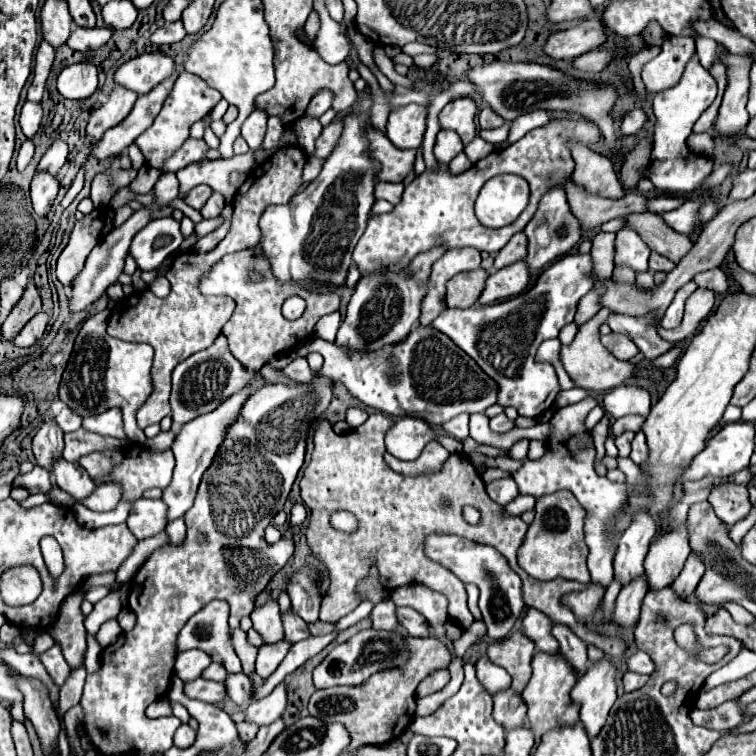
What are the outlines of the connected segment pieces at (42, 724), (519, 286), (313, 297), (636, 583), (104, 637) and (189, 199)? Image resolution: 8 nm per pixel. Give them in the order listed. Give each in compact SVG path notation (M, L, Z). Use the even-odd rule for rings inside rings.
M15 676L15 680L23 694L25 716L31 720L41 740L43 752L49 754L57 746L57 734L59 734L59 720L49 698L49 688L39 678L31 676Z
M525 260L509 264L505 268L493 272L487 278L487 284L485 284L485 290L481 292L479 302L485 306L485 304L493 304L501 298L517 296L527 288L529 278L531 278L531 270Z
M251 250L225 254L201 282L201 293L207 296L231 296L237 302L231 320L223 326L223 334L229 340L229 348L233 356L245 368L253 368L253 370L261 368L271 356L277 356L289 350L291 346L311 338L317 320L323 314L335 312L339 308L339 296L335 294L319 294L315 290L297 288L295 284L277 284L277 280L273 280L273 274L269 272L269 264L265 256L253 256ZM249 272L261 274L263 280L251 282ZM289 296L301 296L303 300L307 300L307 308L303 316L297 320L287 320L281 314L281 306Z
M639 576L621 588L615 602L615 614L613 614L613 620L619 626L635 626L635 622L639 620L641 600L647 590L649 590L649 584L645 576Z
M111 618L111 620L107 620L103 626L101 626L101 630L99 630L99 634L97 634L97 642L101 644L101 646L109 646L109 644L113 644L115 640L117 640L117 636L121 634L123 630L121 630L121 626L117 624L117 618Z
M199 184L199 186L191 188L191 190L185 194L183 200L185 200L187 206L191 206L191 208L195 208L195 210L201 210L209 196L211 196L211 188L205 186L205 184Z

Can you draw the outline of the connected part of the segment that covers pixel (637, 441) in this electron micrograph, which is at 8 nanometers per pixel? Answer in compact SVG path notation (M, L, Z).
M637 432L635 438L633 438L633 450L631 450L631 460L635 464L645 464L647 462L647 456L649 456L649 448L647 448L647 442L645 442L645 434L643 432Z

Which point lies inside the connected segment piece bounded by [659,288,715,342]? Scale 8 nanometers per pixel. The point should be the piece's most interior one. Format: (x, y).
(699, 305)

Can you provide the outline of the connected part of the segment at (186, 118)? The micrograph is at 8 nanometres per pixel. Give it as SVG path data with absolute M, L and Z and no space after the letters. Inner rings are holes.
M181 72L171 94L167 96L161 112L153 120L153 124L135 140L135 144L141 148L147 164L153 168L161 168L163 160L169 158L189 138L189 126L193 122L201 120L219 102L219 98L221 98L219 92L209 88L201 78L193 78L193 74L189 74L189 72Z

